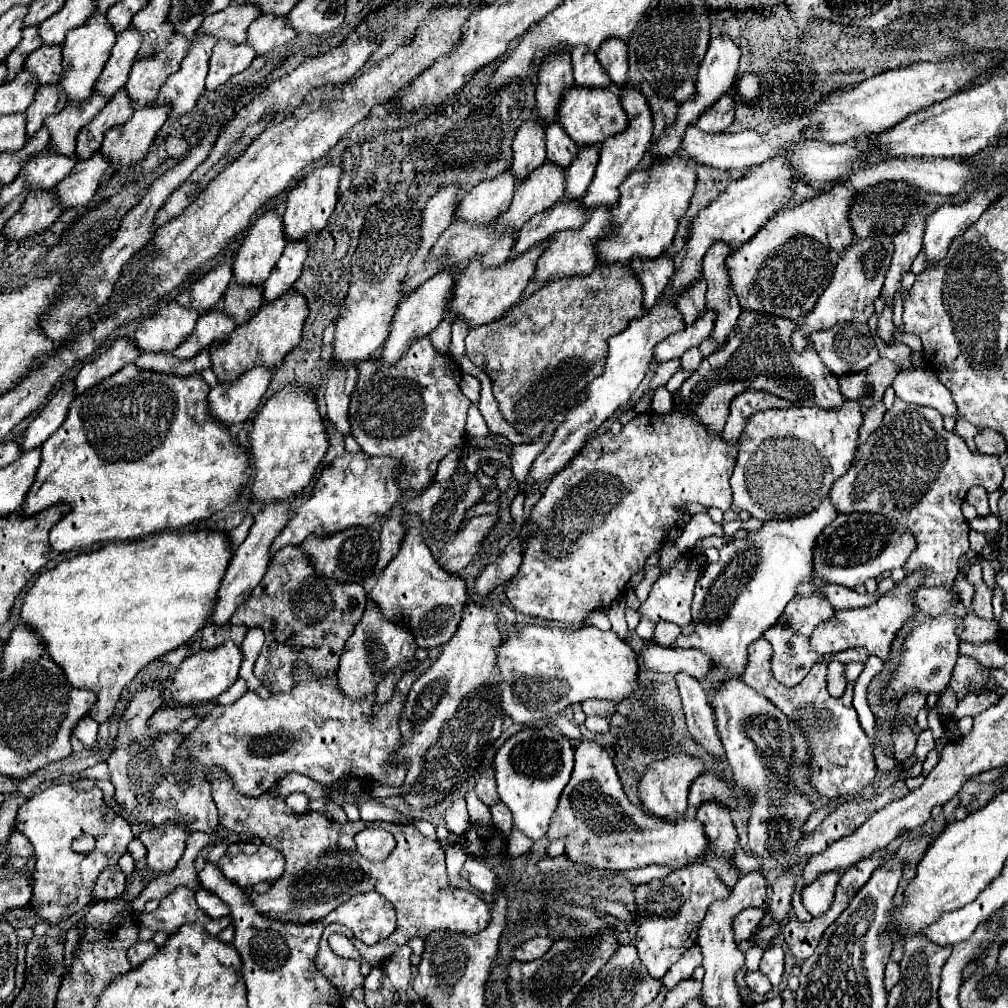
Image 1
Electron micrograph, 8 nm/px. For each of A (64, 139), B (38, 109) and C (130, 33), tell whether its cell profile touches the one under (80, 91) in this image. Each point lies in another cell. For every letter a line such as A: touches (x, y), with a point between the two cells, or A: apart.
A: touches (82, 100)
B: touches (63, 91)
C: touches (106, 60)

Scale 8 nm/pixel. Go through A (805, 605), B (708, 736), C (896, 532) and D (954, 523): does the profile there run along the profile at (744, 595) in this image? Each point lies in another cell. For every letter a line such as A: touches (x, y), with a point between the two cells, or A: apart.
A: touches (780, 615)
B: touches (702, 687)
C: touches (816, 543)
D: touches (834, 503)

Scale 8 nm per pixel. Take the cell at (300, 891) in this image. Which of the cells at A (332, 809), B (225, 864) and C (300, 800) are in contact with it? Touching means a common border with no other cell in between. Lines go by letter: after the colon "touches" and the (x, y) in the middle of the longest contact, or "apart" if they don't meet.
A: touches (333, 819)
B: touches (281, 854)
C: touches (294, 809)

